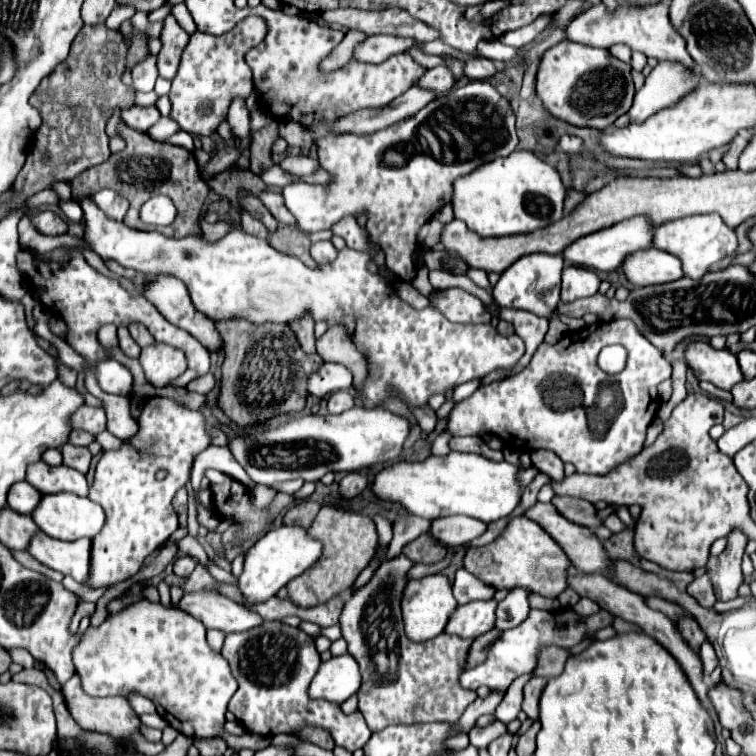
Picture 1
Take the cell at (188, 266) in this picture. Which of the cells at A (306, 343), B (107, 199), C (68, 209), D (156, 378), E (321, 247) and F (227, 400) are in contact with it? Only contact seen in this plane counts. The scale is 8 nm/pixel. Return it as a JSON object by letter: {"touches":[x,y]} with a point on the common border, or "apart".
{"A":{"touches":[301,317]},"B":{"touches":[102,210]},"C":{"touches":[81,209]},"D":"apart","E":{"touches":[328,262]},"F":{"touches":[253,324]}}

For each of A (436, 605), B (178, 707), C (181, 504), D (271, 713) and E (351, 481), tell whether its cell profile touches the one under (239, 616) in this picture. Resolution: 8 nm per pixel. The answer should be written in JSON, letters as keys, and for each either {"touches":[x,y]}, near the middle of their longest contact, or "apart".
{"A":"apart","B":{"touches":[192,615]},"C":"apart","D":{"touches":[245,631]},"E":"apart"}

